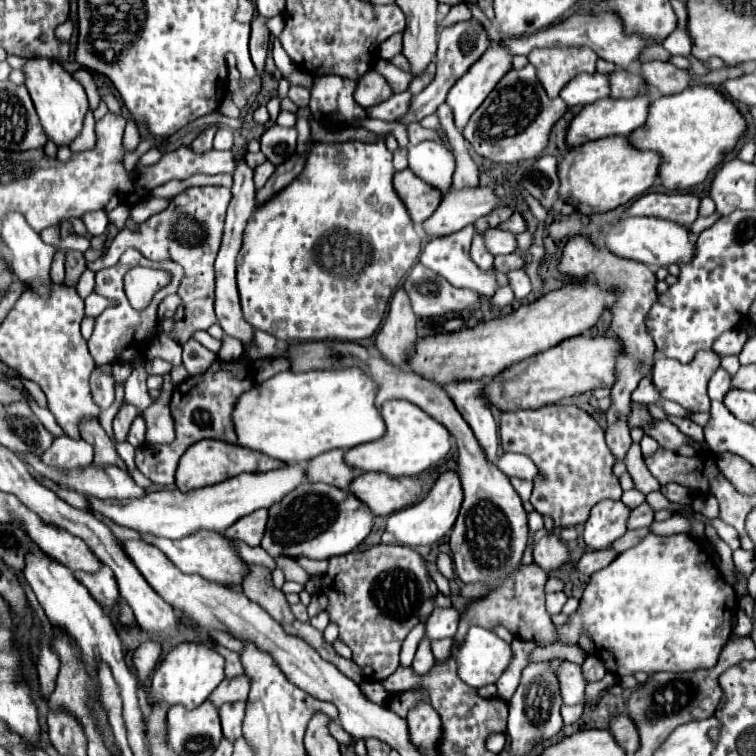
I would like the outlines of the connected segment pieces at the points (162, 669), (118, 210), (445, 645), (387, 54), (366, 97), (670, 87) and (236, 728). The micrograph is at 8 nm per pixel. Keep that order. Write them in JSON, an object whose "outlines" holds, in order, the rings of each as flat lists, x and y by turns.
{"outlines":[[[180,644,156,668,152,676,152,694,168,708,182,704,186,710,192,710,200,706,222,680,224,680,224,658,218,652,206,648,204,644]],[[118,204,116,208,108,210,108,218,110,218,112,224,118,226,118,230,122,230,122,228,124,228,124,222,126,222,126,218,128,218,128,208,126,208,124,204]],[[444,638,444,640,434,640,432,642,432,654,438,662,444,662,450,658,450,652,452,652,452,640,450,638]],[[394,34,392,38,388,38,386,42,382,42,382,46,378,50,380,58,384,58,384,60,390,60,392,56,396,56,400,52,402,52,402,34]],[[368,70,364,76,358,78,354,100,362,108,374,106,374,104,386,100,388,96,392,96,392,90,390,90,390,86,386,84,386,80,376,70]],[[644,62,642,64,642,78,650,88,656,88,658,94,678,94,686,86,692,84,686,70,676,68,670,62]],[[244,702,226,704,220,708,220,720,222,720,222,732,230,742,236,742,242,738,242,722,244,722]]]}

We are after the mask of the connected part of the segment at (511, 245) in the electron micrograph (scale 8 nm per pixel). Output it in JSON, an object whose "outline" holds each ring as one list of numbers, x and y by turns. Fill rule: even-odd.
{"outline":[[490,228,490,230,476,230,476,234,480,234,484,238,484,244,488,248,490,254,498,256,498,254,512,254,516,250,516,238,512,232,500,230,500,228]]}

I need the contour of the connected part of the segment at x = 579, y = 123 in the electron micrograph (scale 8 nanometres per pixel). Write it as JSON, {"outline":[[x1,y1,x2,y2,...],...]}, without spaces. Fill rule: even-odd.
{"outline":[[642,90,638,96,634,98,602,98,598,102,588,104,586,108,582,108,576,118,572,120,570,128,568,128,568,136,566,142,570,146,580,146,588,140,596,140,596,138,604,138,604,136,614,136,614,134,622,134,622,136,630,136,636,128,644,126,646,116,648,116,648,108,652,104,652,94,648,90]]}

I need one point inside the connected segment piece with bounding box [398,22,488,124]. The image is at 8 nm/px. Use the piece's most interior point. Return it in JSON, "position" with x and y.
{"position":[460,46]}

